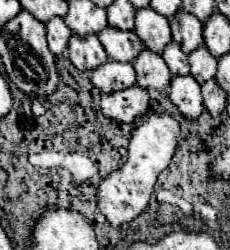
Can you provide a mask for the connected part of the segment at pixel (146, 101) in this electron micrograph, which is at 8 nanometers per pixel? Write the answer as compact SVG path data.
M138 84L126 90L118 90L114 94L104 94L100 102L102 114L118 122L132 122L134 118L142 116L148 110L148 106L150 106L150 94L148 90L142 90L142 86Z

